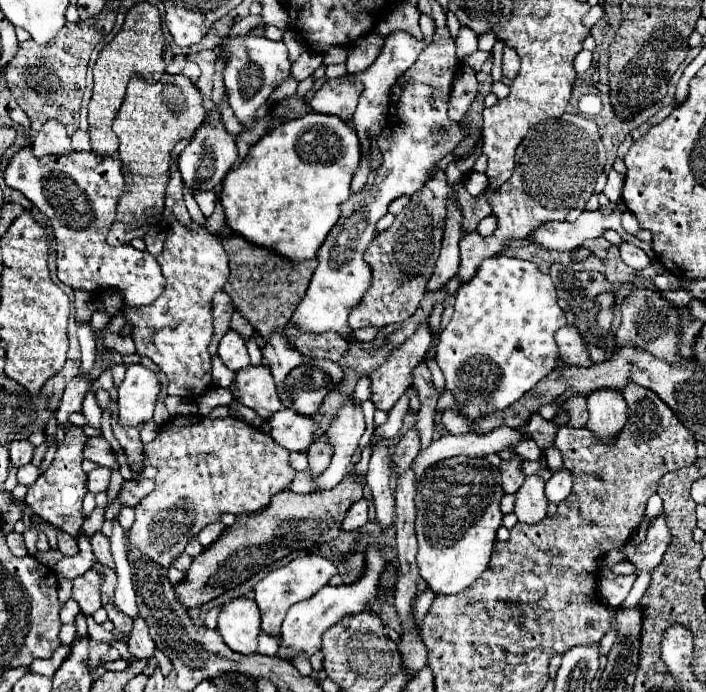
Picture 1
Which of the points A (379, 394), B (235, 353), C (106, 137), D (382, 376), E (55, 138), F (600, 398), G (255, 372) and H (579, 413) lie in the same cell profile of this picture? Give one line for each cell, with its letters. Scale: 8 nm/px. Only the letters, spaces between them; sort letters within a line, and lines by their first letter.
A D
B
C
E
F
G
H

